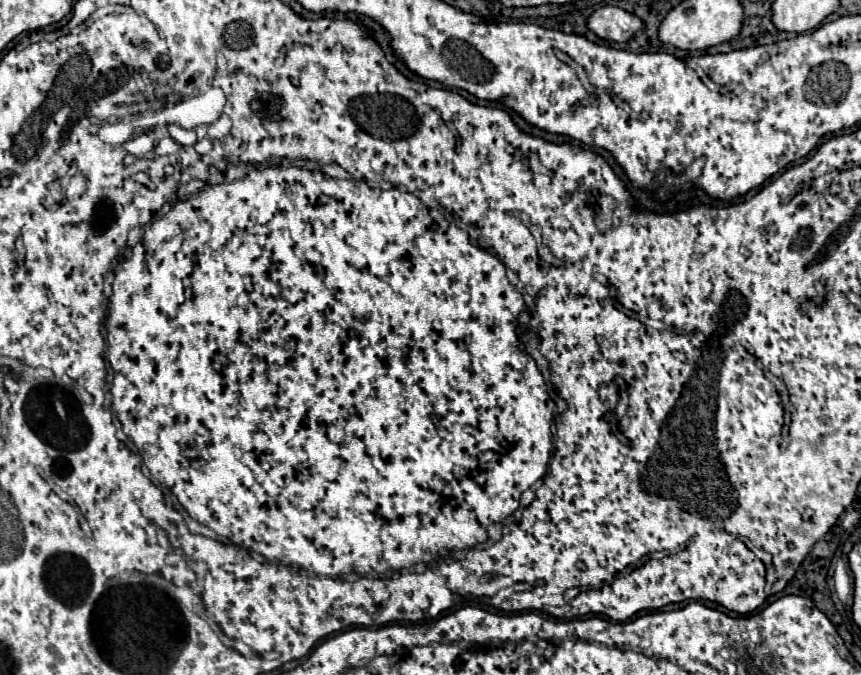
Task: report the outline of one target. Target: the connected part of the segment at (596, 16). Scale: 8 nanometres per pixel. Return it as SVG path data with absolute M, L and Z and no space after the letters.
M616 6L598 8L588 18L588 30L608 42L628 42L638 30L644 28L642 20Z

